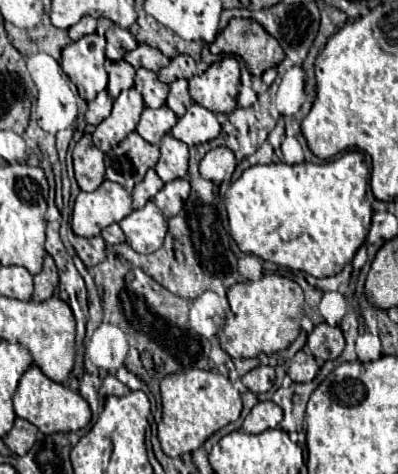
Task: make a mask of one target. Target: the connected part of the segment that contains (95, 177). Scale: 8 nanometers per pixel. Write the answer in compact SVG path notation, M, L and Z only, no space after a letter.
M88 133L76 143L72 158L75 178L80 189L98 189L104 181L104 153L92 145L92 137Z

